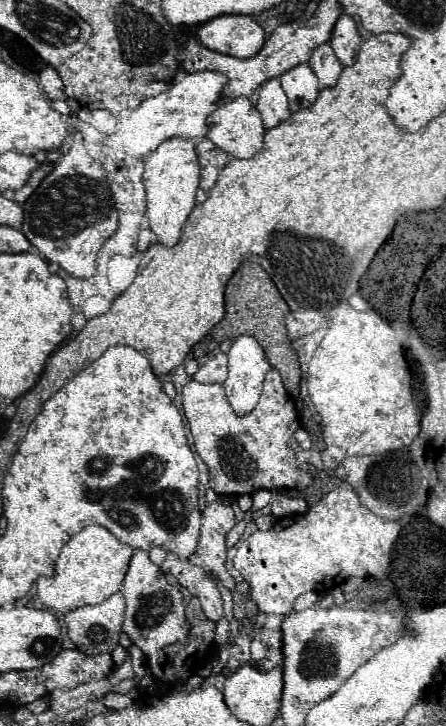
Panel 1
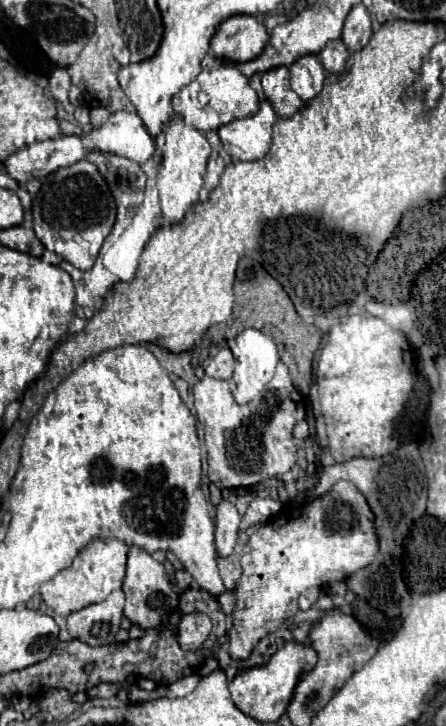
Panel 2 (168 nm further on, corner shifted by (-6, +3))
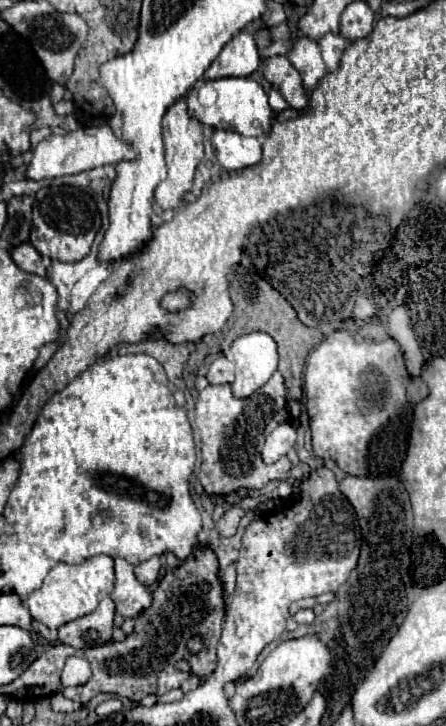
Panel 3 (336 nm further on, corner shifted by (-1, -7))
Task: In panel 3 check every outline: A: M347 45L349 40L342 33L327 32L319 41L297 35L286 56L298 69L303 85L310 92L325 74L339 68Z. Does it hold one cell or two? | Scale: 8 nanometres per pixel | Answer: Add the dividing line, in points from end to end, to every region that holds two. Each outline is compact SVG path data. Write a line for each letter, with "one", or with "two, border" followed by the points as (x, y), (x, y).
A: two, border (318, 41), (321, 56), (328, 71)

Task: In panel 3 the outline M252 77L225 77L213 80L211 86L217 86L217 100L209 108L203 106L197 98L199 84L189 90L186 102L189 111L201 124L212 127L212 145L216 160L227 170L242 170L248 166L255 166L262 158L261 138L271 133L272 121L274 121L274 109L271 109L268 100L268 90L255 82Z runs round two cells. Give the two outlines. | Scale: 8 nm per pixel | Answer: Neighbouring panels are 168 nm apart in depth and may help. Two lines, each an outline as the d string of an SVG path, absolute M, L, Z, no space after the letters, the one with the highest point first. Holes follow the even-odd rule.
M225 77L213 80L211 86L217 86L217 100L209 108L203 106L197 98L199 94L199 84L189 90L186 95L186 102L189 111L201 124L212 127L218 131L233 131L242 136L264 138L271 133L272 121L274 121L274 109L271 109L268 100L268 90L255 82L252 77Z
M213 131L210 144L216 160L227 170L242 170L255 166L262 158L262 141L233 131Z

